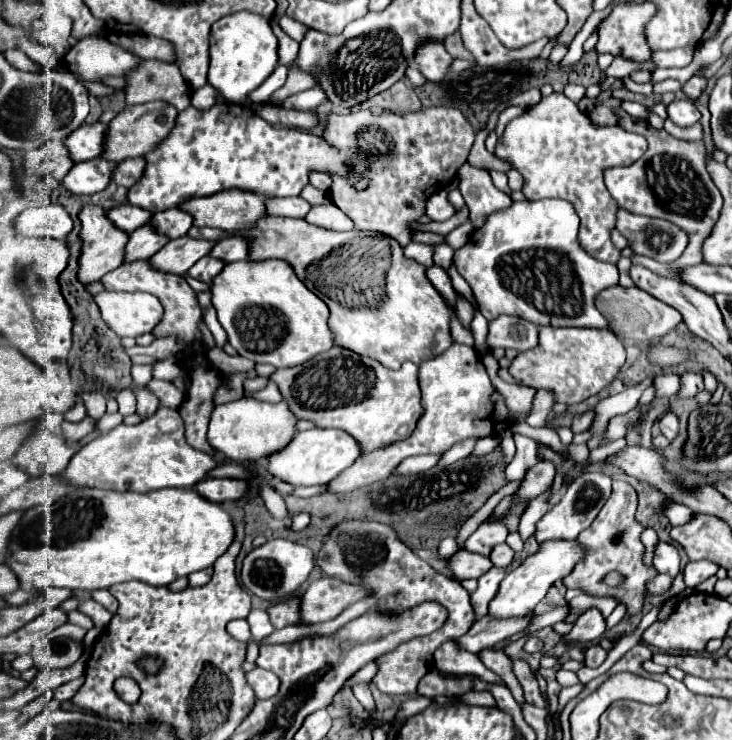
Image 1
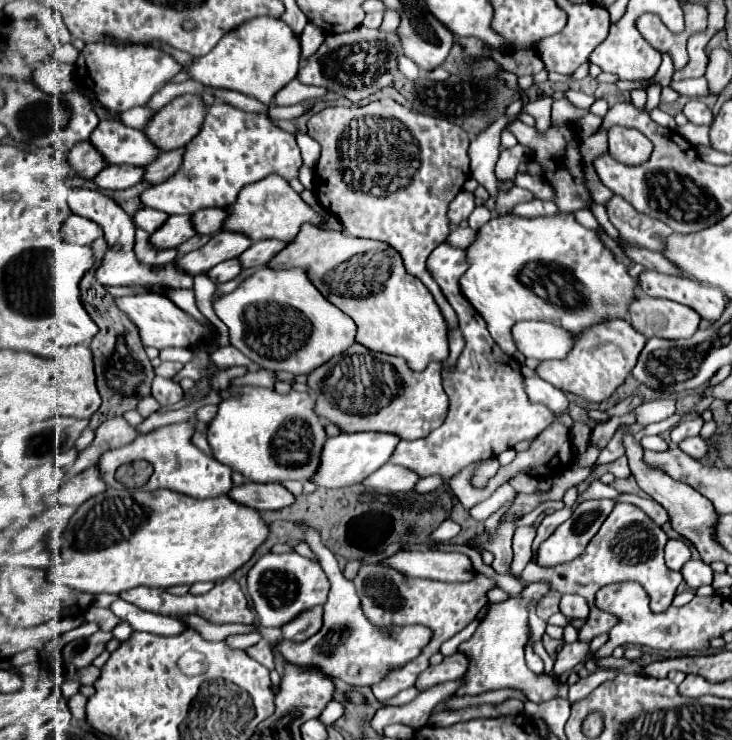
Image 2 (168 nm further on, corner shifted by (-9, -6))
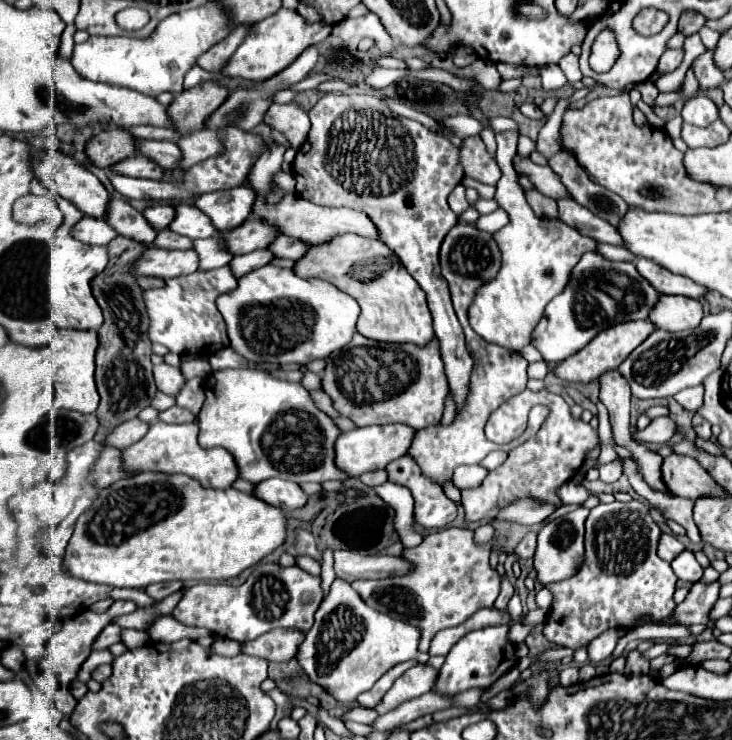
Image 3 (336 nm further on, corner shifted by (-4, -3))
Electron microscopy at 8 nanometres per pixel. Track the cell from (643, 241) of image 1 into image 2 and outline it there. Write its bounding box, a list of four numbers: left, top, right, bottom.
[606,195,674,253]

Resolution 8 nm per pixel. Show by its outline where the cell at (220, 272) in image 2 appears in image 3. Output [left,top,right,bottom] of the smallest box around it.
[231,250,275,278]

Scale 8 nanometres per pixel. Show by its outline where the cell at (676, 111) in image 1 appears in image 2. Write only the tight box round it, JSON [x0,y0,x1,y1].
[684,99,712,125]

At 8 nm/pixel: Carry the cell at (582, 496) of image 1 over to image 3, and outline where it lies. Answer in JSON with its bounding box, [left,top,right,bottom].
[535,508,589,584]

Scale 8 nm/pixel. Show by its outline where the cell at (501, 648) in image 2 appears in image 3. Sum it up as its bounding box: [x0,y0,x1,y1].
[431,624,517,696]

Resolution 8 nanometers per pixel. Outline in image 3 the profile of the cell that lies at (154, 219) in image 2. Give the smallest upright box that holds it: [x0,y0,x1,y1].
[143,204,175,230]

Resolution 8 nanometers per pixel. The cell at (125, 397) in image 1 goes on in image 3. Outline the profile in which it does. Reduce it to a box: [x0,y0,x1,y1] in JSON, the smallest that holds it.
[151,392,175,412]

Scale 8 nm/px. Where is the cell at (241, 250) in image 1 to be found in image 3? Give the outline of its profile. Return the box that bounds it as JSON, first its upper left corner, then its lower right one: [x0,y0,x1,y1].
[269,236,311,260]

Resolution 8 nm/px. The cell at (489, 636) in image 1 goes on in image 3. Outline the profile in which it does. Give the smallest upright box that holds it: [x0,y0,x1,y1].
[375,664,437,714]

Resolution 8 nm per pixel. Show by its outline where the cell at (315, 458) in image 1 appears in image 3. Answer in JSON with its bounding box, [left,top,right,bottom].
[335,424,415,476]

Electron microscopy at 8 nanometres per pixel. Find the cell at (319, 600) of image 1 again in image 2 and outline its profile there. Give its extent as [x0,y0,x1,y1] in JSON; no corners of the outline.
[282,607,322,641]

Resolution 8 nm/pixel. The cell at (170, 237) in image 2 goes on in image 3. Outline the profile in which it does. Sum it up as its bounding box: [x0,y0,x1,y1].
[169,204,217,240]

